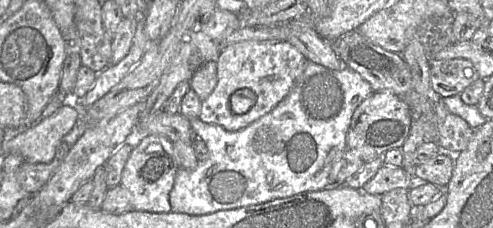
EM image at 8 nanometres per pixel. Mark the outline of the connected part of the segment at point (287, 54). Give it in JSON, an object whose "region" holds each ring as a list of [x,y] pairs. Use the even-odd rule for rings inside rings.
{"region":[[[247,40],[224,46],[217,57],[217,84],[210,95],[201,102],[199,119],[220,125],[235,132],[247,127],[270,112],[290,92],[302,74],[308,60],[291,43]],[[238,89],[251,89],[256,95],[255,104],[244,114],[237,115],[230,109],[230,96]]]}

